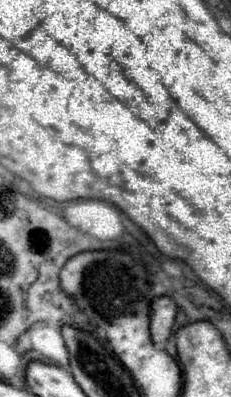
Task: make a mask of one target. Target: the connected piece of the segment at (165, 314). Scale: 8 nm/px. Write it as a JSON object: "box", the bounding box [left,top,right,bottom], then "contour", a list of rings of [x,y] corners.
{"box":[151,296,177,344],"contour":[[[169,296],[155,298],[151,304],[151,338],[155,344],[167,342],[175,324],[177,304]]]}

